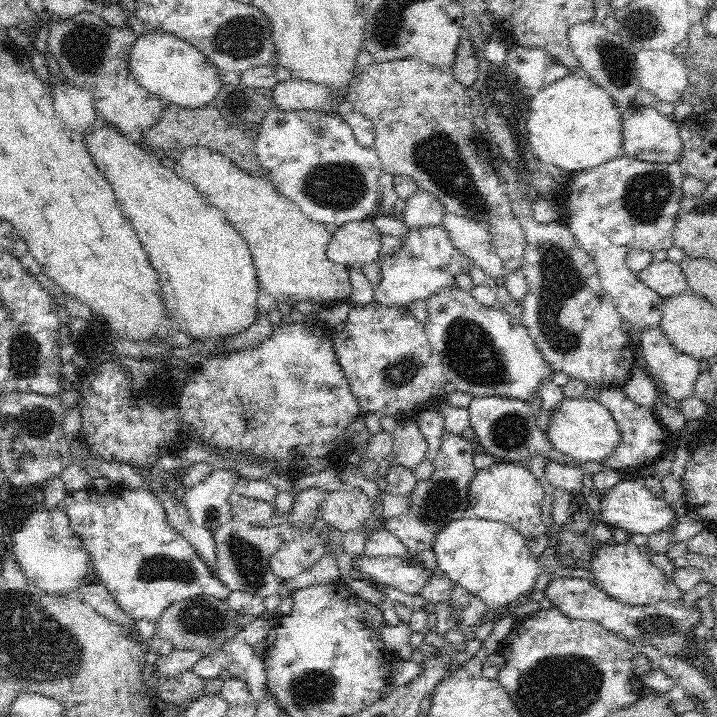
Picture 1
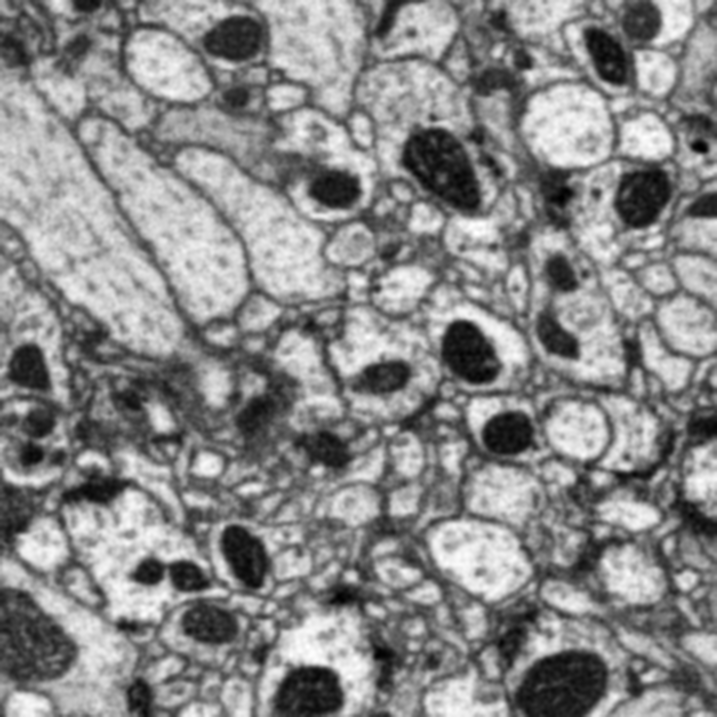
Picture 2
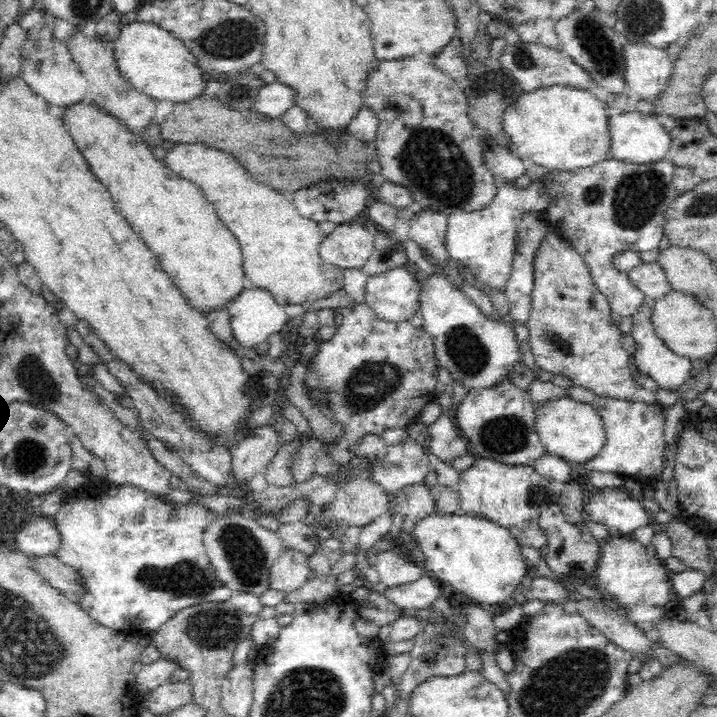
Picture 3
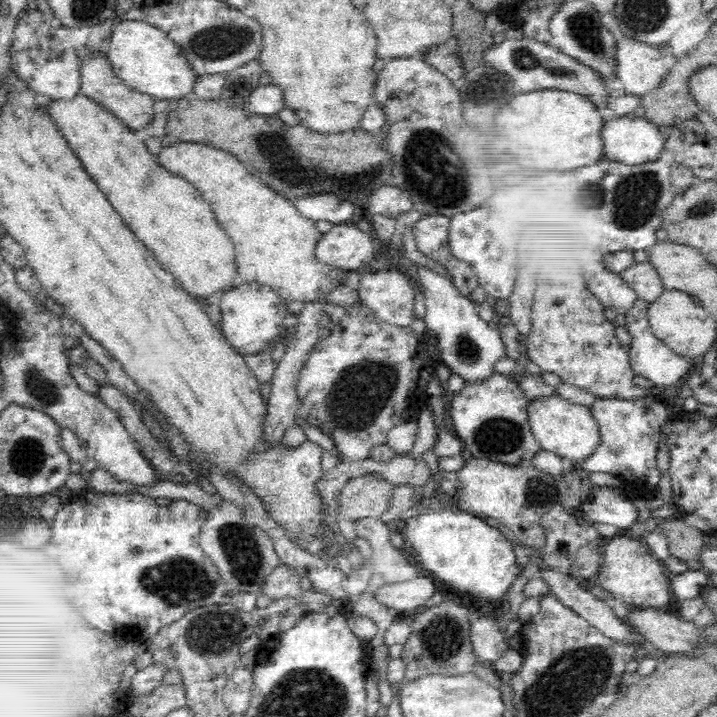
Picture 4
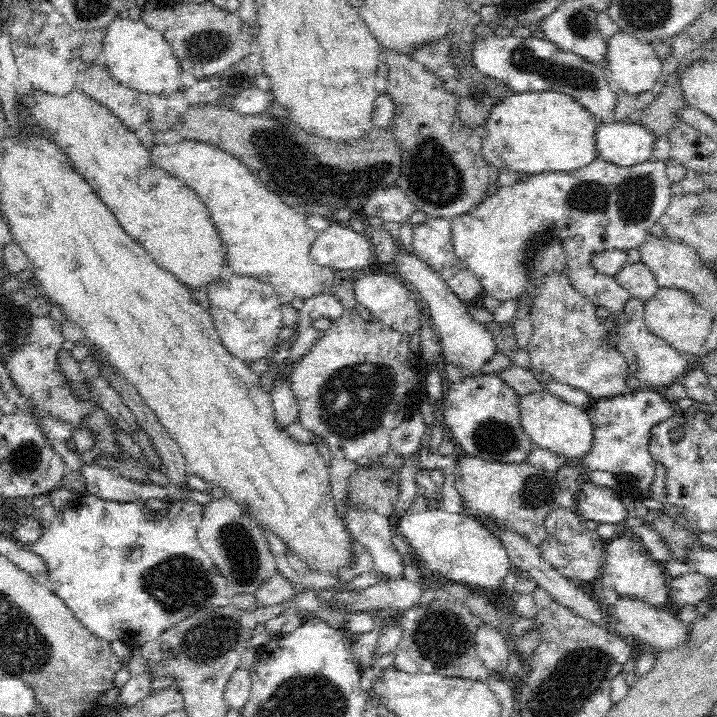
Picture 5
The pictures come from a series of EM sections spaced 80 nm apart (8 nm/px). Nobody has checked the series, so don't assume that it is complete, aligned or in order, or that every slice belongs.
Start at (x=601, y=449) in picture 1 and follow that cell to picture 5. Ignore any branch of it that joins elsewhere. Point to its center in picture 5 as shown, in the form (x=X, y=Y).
(x=553, y=425)

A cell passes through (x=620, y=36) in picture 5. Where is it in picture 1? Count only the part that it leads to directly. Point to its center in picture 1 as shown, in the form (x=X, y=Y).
(x=662, y=73)

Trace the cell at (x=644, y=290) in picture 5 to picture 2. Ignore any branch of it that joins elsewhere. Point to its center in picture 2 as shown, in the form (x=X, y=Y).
(x=659, y=279)

